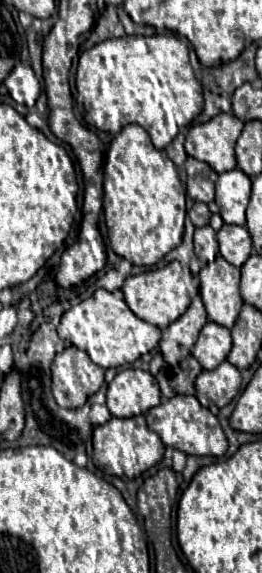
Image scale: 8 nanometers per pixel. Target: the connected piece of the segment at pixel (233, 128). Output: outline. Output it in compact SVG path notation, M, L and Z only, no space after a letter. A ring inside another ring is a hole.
M220 113L208 123L192 125L184 149L190 157L208 163L216 173L226 173L236 167L236 141L244 123L238 117Z

